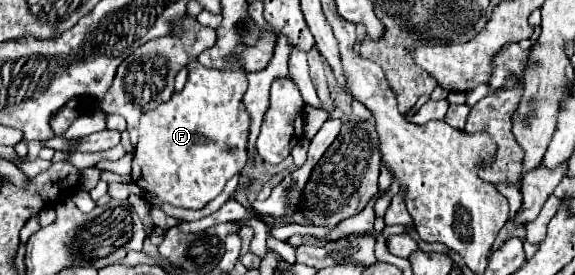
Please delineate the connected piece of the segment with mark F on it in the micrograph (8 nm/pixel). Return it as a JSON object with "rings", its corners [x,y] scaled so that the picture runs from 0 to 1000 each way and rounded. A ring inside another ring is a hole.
{"rings":[[[329,229],[325,258],[325,309],[315,338],[304,338],[294,367],[245,418],[242,527],[235,542],[228,644],[249,695],[277,716],[294,745],[353,760],[388,695],[391,665],[405,636],[412,636],[430,585],[430,498],[437,425],[419,367],[430,331],[430,273],[423,258],[360,251],[350,229]]]}

